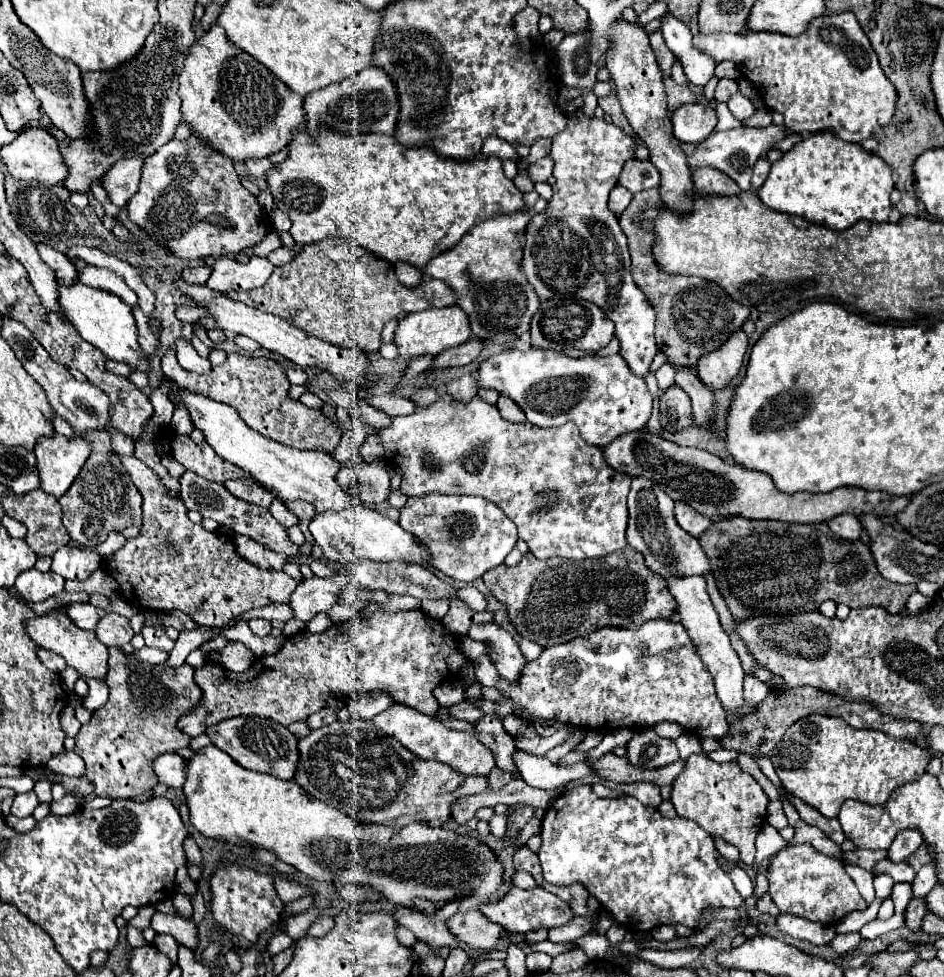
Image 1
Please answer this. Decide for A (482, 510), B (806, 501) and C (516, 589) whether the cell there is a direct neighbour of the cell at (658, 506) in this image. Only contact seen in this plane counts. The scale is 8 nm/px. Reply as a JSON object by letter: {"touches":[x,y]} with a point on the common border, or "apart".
{"A":"apart","B":{"touches":[642,477]},"C":{"touches":[645,562]}}

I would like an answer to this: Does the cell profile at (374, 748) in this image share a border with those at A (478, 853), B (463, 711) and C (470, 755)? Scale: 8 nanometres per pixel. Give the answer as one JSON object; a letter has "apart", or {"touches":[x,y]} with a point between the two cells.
{"A":{"touches":[353,820]},"B":"apart","C":{"touches":[420,756]}}

